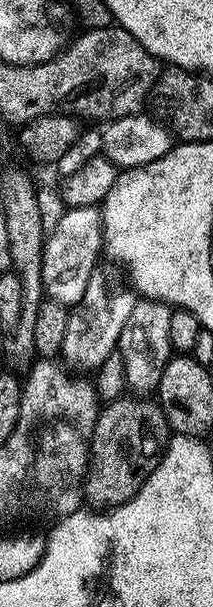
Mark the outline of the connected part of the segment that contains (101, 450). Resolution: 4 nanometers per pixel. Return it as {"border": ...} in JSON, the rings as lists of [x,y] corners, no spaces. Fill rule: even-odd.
{"border":[[[146,395],[118,397],[98,410],[94,438],[90,441],[90,471],[86,475],[84,497],[95,510],[123,505],[140,491],[166,454],[172,436],[164,411],[157,400]],[[150,400],[150,401],[149,401]]]}

